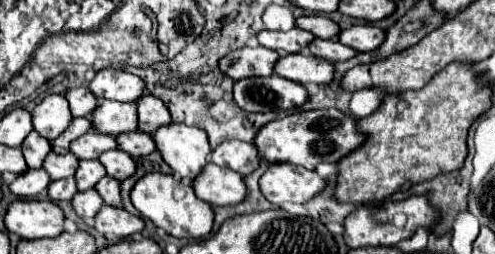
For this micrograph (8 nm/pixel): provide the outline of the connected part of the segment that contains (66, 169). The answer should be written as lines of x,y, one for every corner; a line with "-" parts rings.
51,152
51,154
45,158
43,168
49,172
49,176
51,176
53,180
61,180
61,178
69,178
69,176
75,174
77,162
79,162
79,158
77,158
75,154
71,154
71,152
69,152
69,154
63,154
63,156

